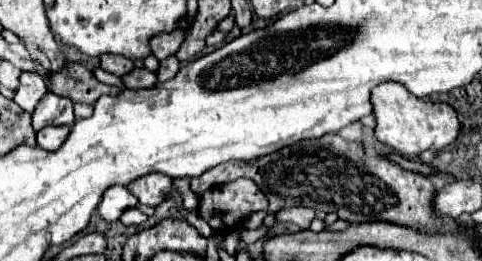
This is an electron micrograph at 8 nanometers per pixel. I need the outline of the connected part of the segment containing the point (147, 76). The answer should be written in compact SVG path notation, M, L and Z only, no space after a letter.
M134 67L130 73L122 75L120 77L124 87L130 87L130 89L142 89L142 87L152 87L156 85L156 75L152 71L148 71L146 67Z

